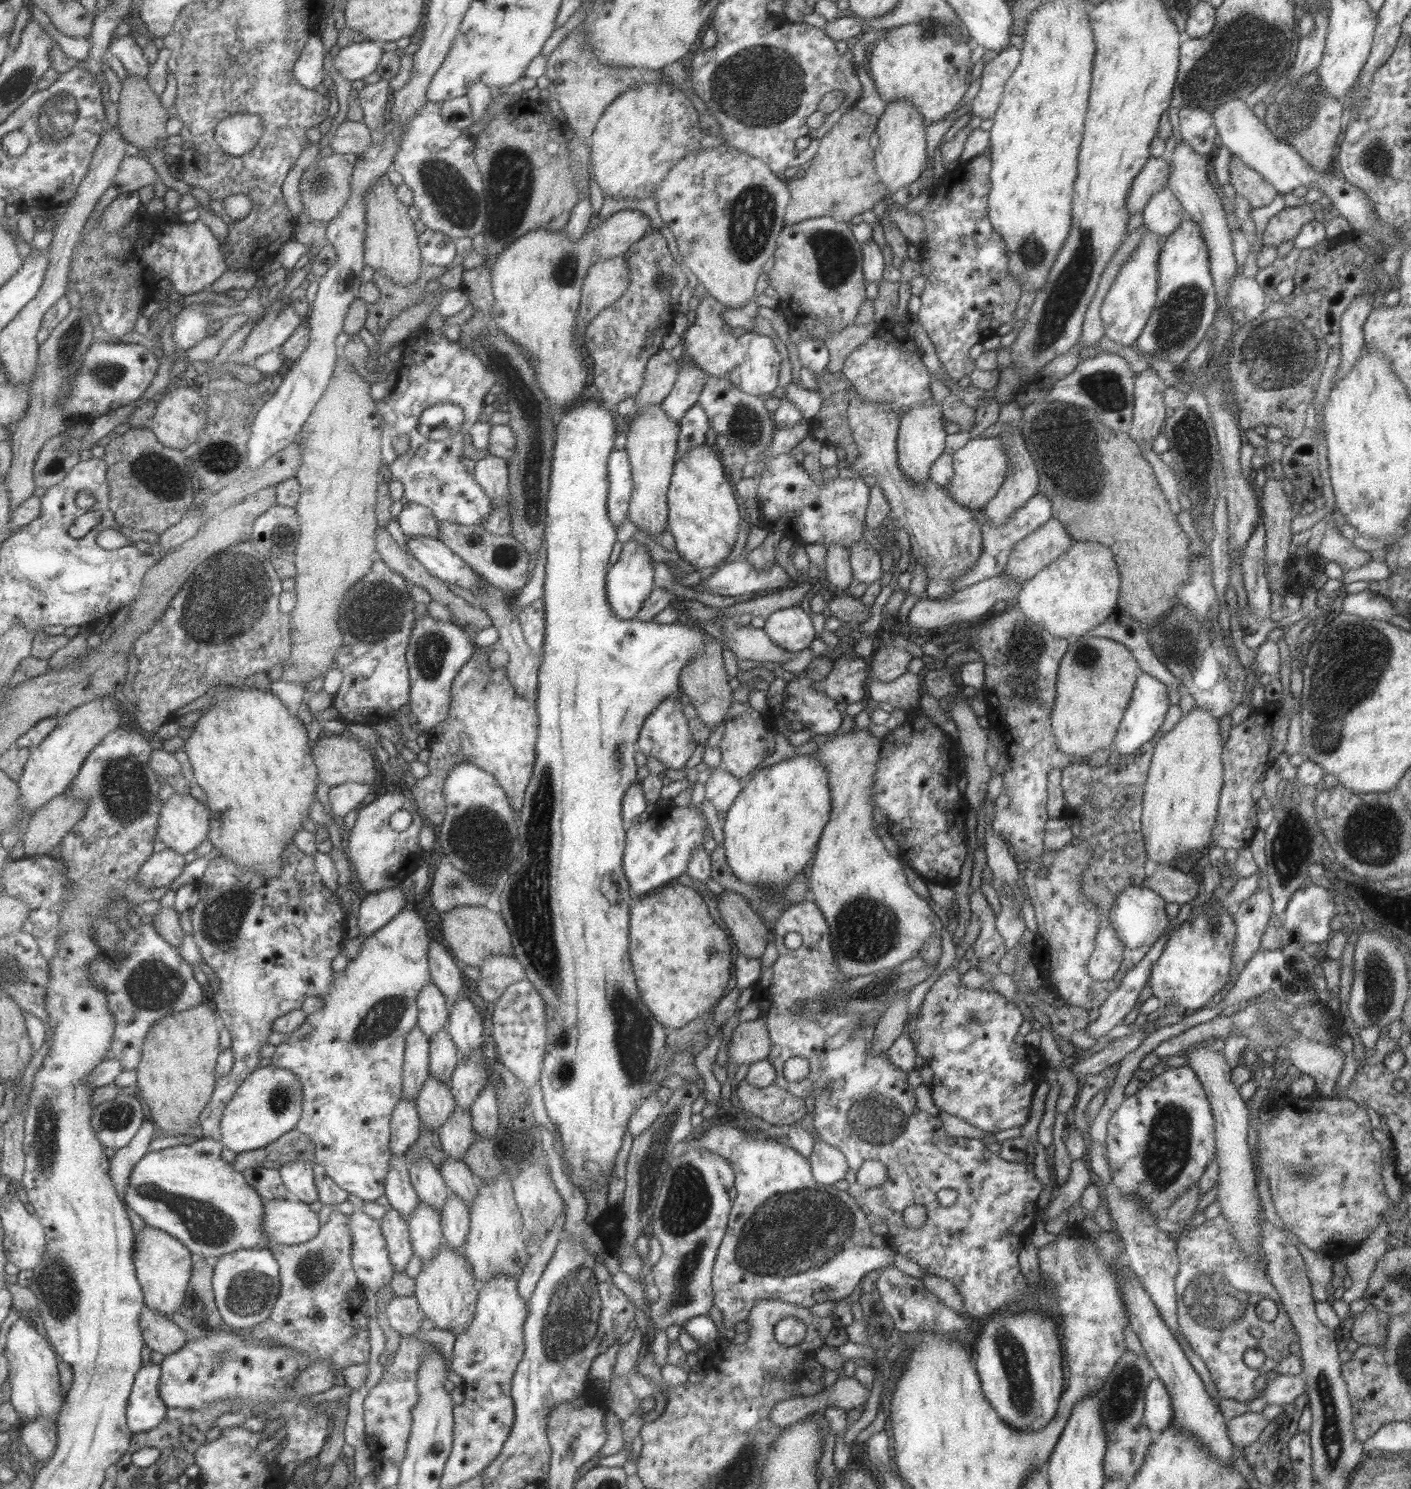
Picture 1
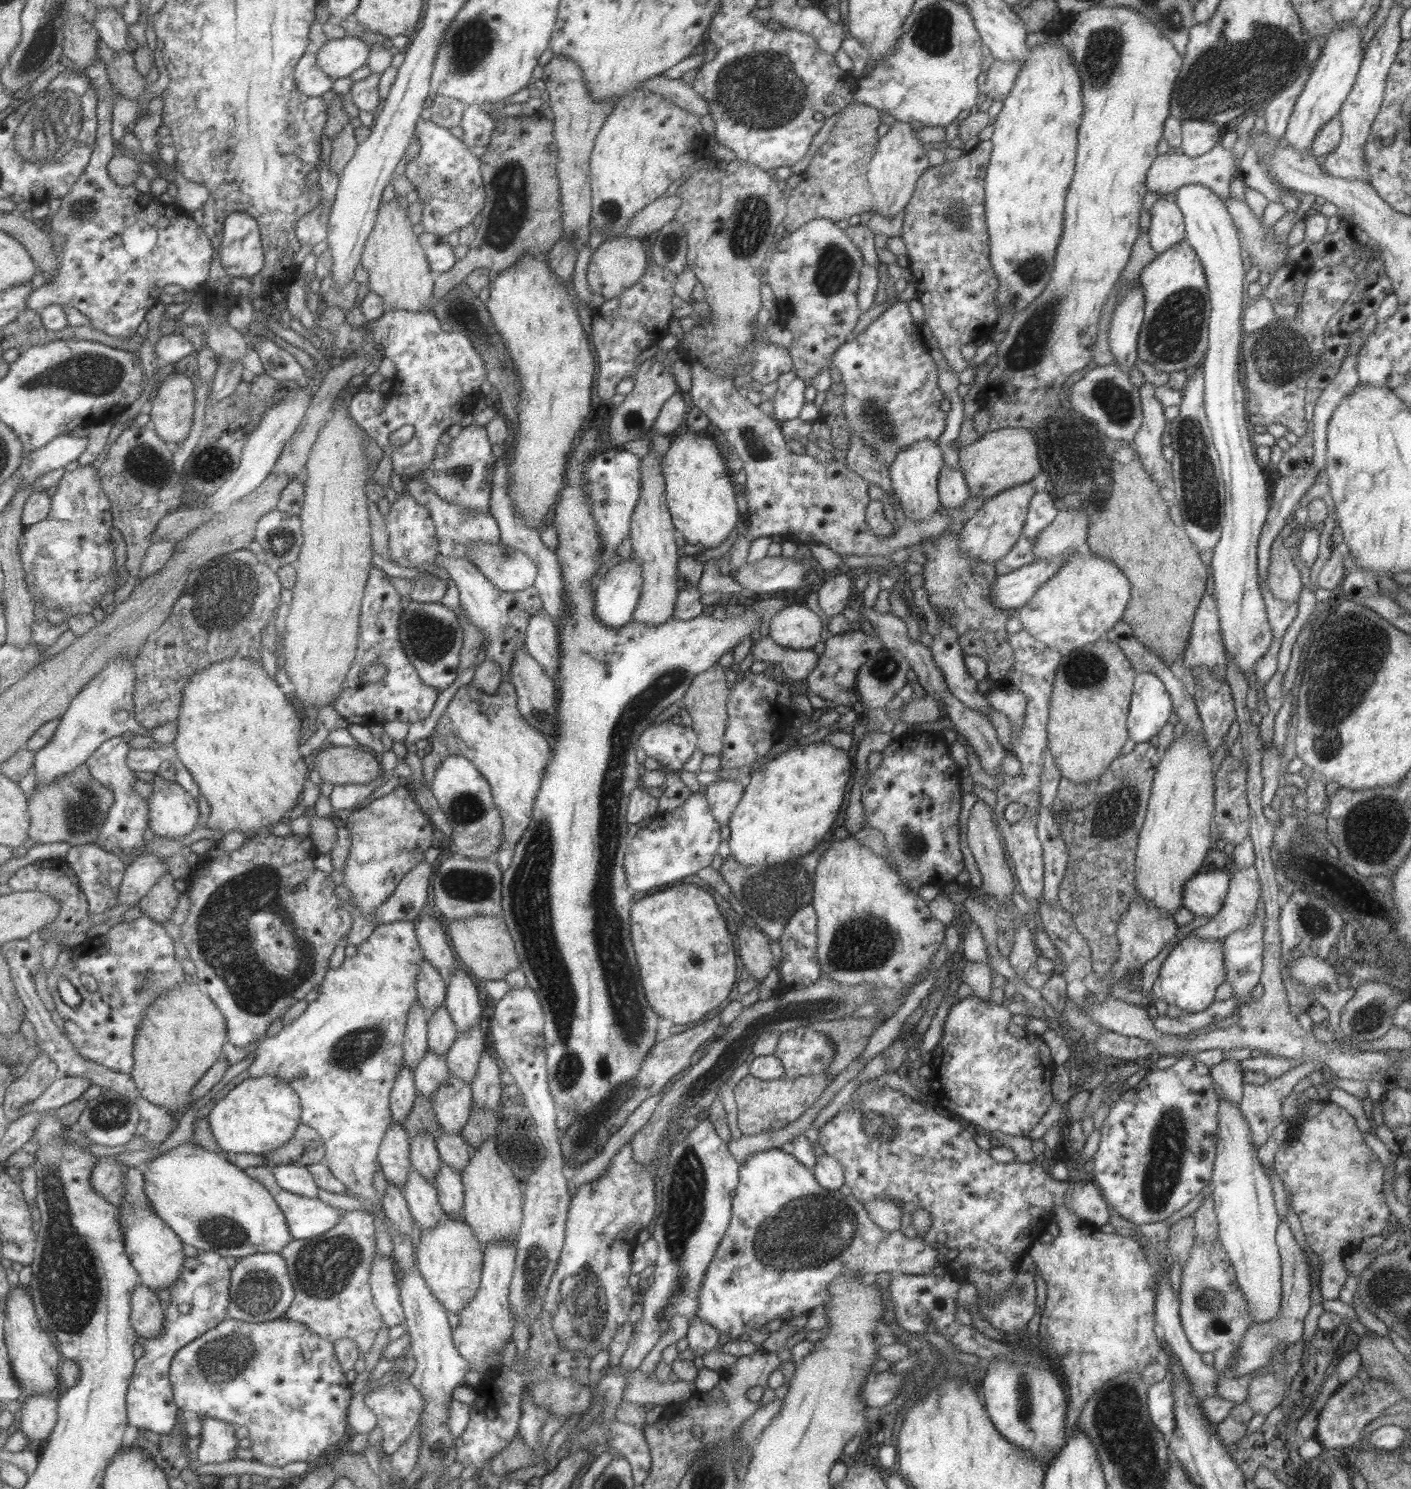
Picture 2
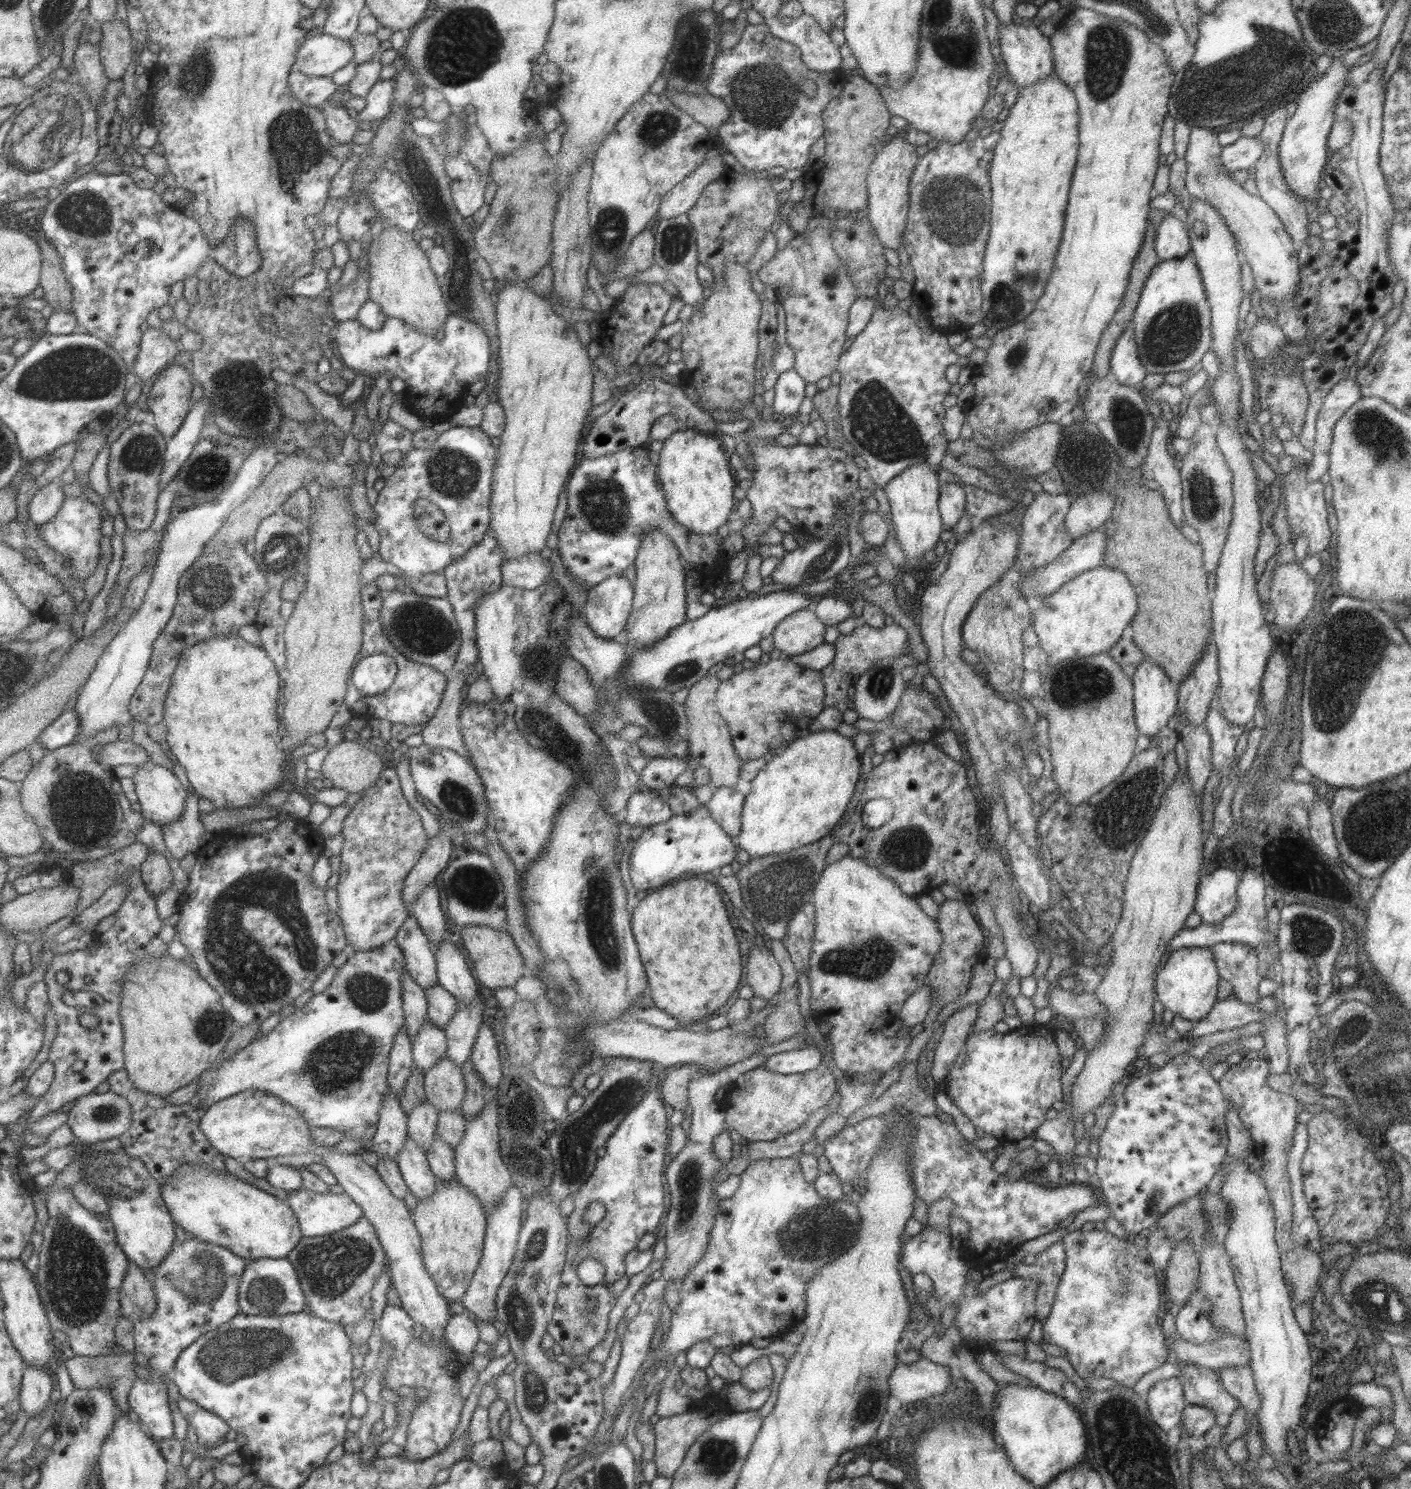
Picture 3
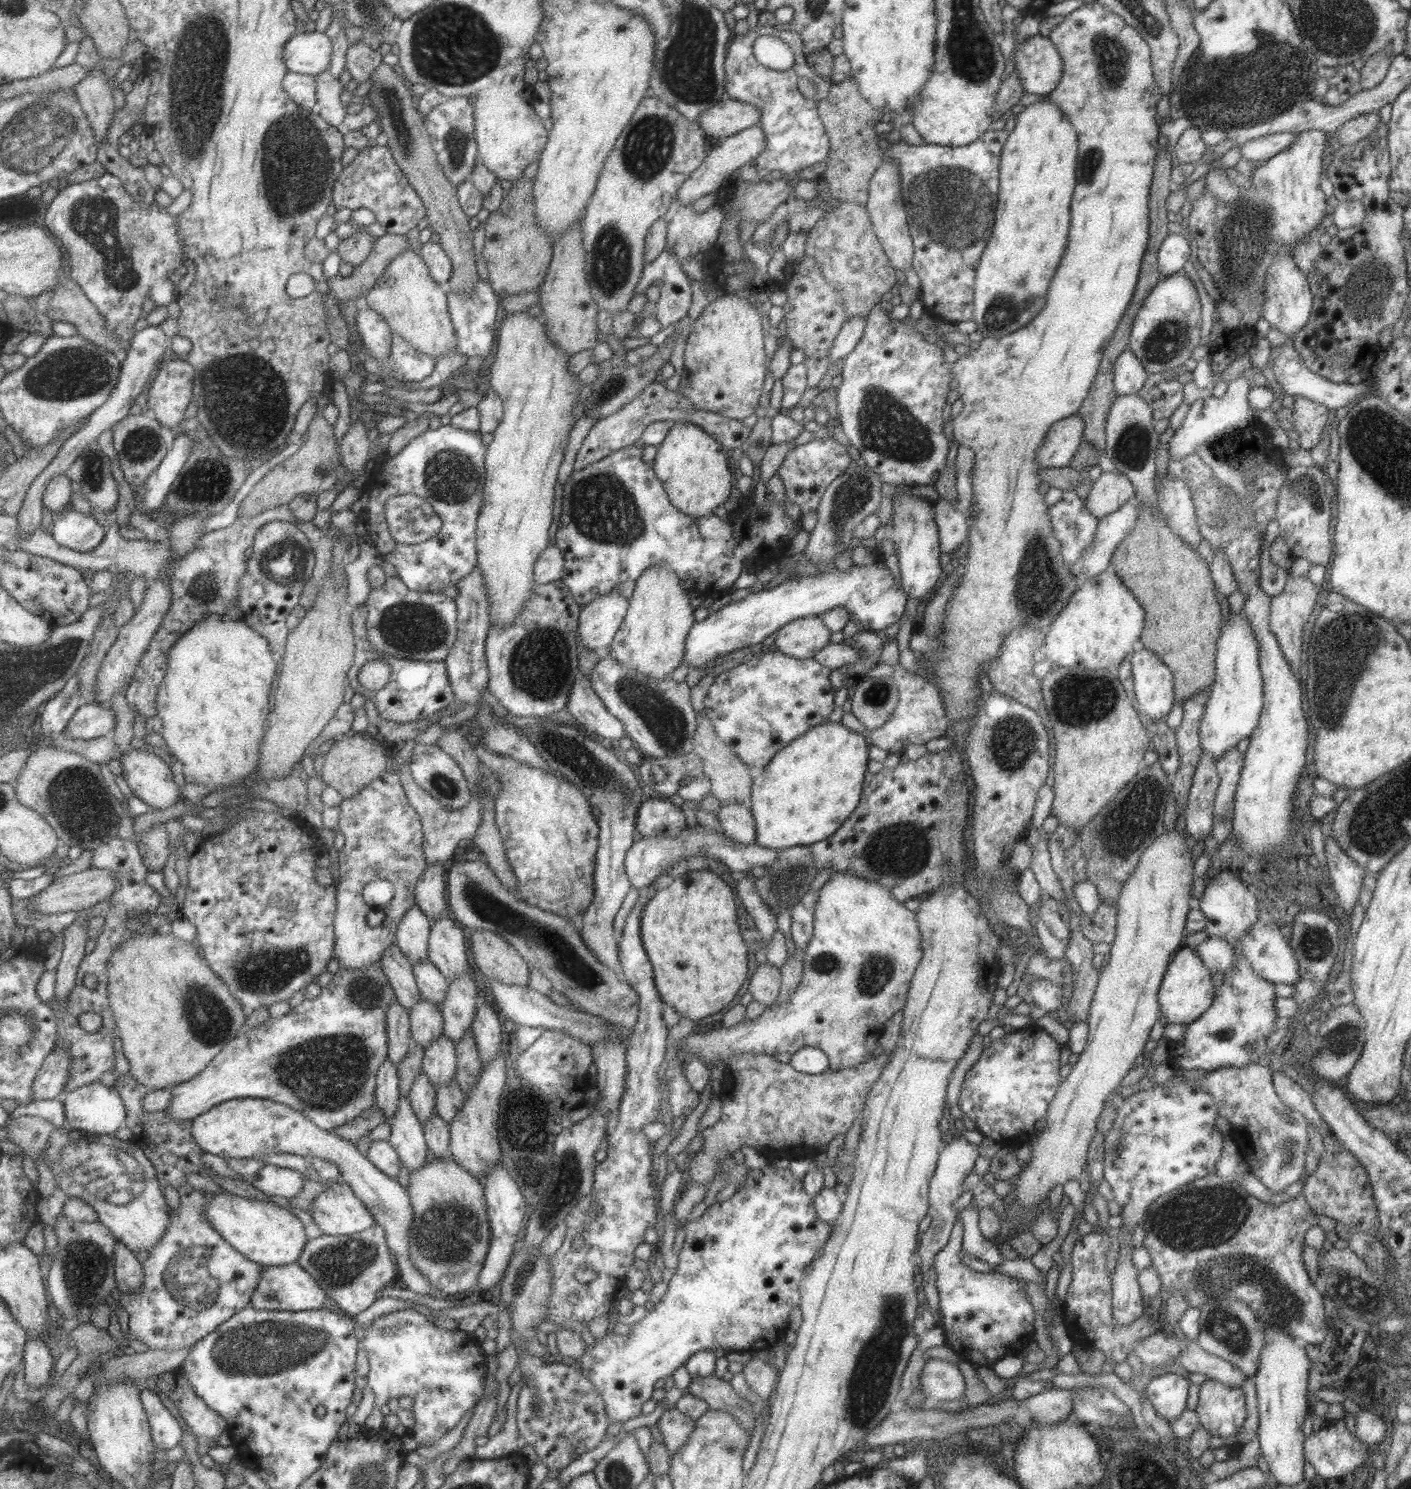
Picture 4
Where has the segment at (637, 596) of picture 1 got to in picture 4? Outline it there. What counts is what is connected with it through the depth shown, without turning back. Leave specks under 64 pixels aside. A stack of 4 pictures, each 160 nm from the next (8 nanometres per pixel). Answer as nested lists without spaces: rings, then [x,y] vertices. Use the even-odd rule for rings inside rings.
[[[616,589],[607,595],[599,596],[595,600],[591,600],[589,604],[583,605],[580,608],[576,632],[580,647],[583,646],[596,652],[606,651],[611,645],[612,639],[615,637],[621,622],[623,622],[627,608],[628,600],[623,596],[619,596]]]

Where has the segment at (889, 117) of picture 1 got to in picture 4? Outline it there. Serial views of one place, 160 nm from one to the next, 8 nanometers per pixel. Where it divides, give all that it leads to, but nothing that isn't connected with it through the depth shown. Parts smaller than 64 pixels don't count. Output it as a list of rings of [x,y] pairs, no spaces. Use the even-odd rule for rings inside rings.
[[[882,162],[877,166],[868,185],[868,198],[866,211],[873,225],[877,240],[883,250],[883,254],[893,269],[901,270],[903,273],[913,268],[913,244],[908,231],[907,213],[903,202],[899,184],[899,171],[893,162]]]

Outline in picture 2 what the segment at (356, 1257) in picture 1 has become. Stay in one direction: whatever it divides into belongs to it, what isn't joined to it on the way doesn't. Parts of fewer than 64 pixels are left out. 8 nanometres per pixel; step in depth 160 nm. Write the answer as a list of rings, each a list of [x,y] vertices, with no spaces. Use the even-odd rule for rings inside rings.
[[[390,1255],[372,1256],[369,1265],[369,1288],[375,1308],[380,1312],[382,1321],[391,1328],[404,1322],[404,1314],[400,1305],[399,1288],[395,1283],[393,1258]]]

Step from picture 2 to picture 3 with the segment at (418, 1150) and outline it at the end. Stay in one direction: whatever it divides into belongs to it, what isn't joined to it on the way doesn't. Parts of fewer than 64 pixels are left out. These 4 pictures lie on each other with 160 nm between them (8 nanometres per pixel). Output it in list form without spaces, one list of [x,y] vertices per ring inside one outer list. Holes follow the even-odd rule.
[[[425,1100],[425,1103],[413,1107],[407,1116],[406,1137],[425,1153],[435,1138],[438,1112]]]

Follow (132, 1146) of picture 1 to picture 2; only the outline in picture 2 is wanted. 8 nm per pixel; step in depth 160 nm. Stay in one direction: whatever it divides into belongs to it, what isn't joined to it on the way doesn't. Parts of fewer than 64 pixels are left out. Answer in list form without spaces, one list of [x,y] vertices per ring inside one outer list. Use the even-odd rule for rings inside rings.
[[[103,1156],[98,1160],[92,1174],[95,1190],[111,1201],[111,1204],[122,1206],[126,1195],[124,1178],[129,1172],[129,1166],[119,1164],[115,1158]]]

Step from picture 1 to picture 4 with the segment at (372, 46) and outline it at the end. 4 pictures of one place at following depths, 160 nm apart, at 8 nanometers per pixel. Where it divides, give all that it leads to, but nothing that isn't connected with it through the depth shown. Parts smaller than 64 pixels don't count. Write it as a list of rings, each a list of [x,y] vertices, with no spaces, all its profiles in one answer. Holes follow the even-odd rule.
[[[324,32],[295,33],[286,40],[282,57],[289,72],[315,76],[328,70],[332,44]]]

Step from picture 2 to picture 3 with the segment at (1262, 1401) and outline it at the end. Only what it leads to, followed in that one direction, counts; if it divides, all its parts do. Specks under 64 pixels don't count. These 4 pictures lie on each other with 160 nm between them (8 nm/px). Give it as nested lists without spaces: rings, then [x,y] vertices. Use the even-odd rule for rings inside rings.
[[[1233,1366],[1217,1372],[1223,1388],[1235,1397],[1249,1414],[1256,1414],[1260,1407],[1260,1396],[1255,1390],[1254,1376],[1248,1366]]]

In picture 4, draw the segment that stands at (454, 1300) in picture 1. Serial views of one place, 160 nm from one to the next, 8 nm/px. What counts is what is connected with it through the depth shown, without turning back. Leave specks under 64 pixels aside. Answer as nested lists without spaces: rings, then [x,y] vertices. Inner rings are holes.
[[[449,1156],[443,1159],[434,1159],[430,1162],[425,1162],[423,1167],[414,1170],[414,1172],[409,1172],[409,1189],[407,1189],[407,1194],[409,1195],[411,1212],[413,1212],[413,1218],[411,1218],[411,1225],[409,1225],[409,1244],[410,1249],[408,1252],[409,1258],[412,1260],[414,1267],[430,1282],[430,1285],[434,1288],[435,1292],[440,1296],[446,1297],[463,1290],[470,1290],[475,1287],[477,1273],[483,1264],[487,1247],[489,1246],[489,1237],[491,1235],[491,1229],[489,1229],[489,1221],[487,1221],[487,1207],[484,1199],[484,1194],[482,1191],[483,1184],[477,1180],[474,1176],[471,1176],[466,1170],[463,1170],[459,1165],[455,1164],[453,1159]]]

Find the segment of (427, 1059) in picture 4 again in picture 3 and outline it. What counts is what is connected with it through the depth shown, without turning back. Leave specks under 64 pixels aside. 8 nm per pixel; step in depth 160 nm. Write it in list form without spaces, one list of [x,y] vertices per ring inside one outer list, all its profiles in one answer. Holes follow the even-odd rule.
[[[446,1055],[424,1074],[426,1100],[438,1113],[453,1111],[460,1106],[465,1095],[465,1082],[461,1068]]]

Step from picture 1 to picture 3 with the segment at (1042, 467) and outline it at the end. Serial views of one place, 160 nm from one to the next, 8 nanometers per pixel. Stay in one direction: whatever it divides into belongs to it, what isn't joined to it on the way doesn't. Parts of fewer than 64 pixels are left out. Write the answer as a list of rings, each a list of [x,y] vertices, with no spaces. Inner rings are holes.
[[[1074,420],[1072,424],[1060,427],[1054,466],[1065,483],[1064,495],[1072,502],[1078,496],[1094,490],[1112,490],[1114,494],[1110,515],[1100,526],[1106,538],[1102,562],[1105,567],[1123,570],[1123,574],[1133,585],[1137,612],[1131,618],[1132,641],[1144,656],[1163,669],[1171,682],[1183,682],[1197,660],[1203,656],[1203,649],[1207,648],[1209,639],[1212,638],[1211,598],[1207,596],[1207,572],[1202,565],[1202,548],[1198,542],[1193,543],[1183,537],[1179,526],[1170,519],[1160,492],[1139,485],[1139,469],[1126,469],[1113,447],[1109,446],[1093,423]]]

